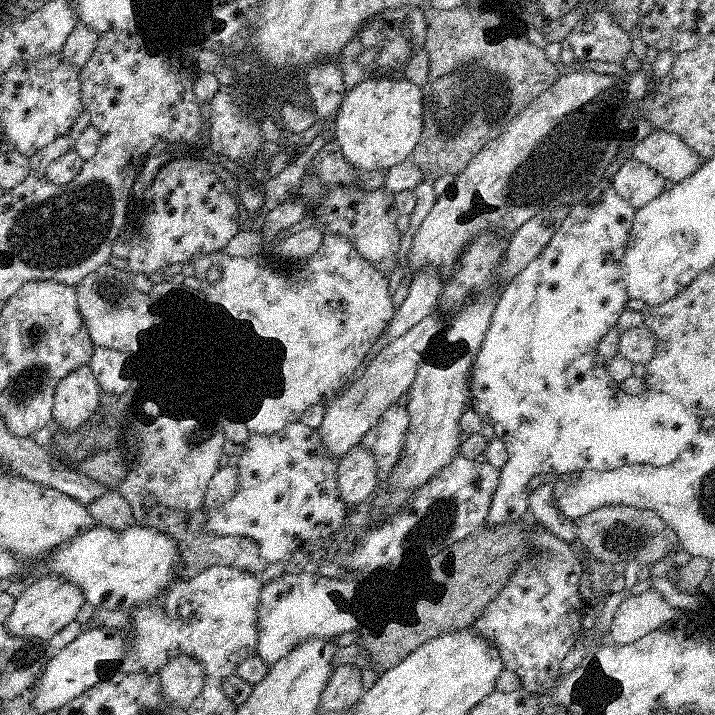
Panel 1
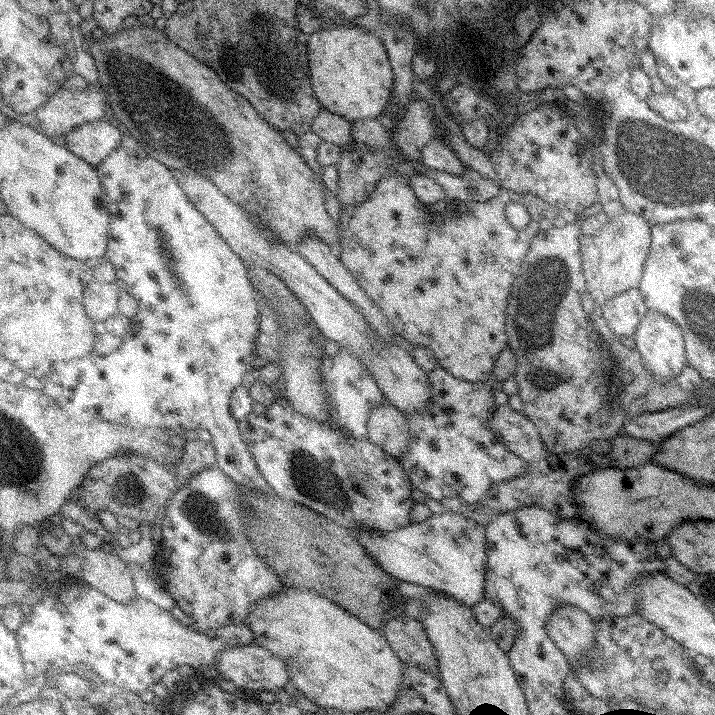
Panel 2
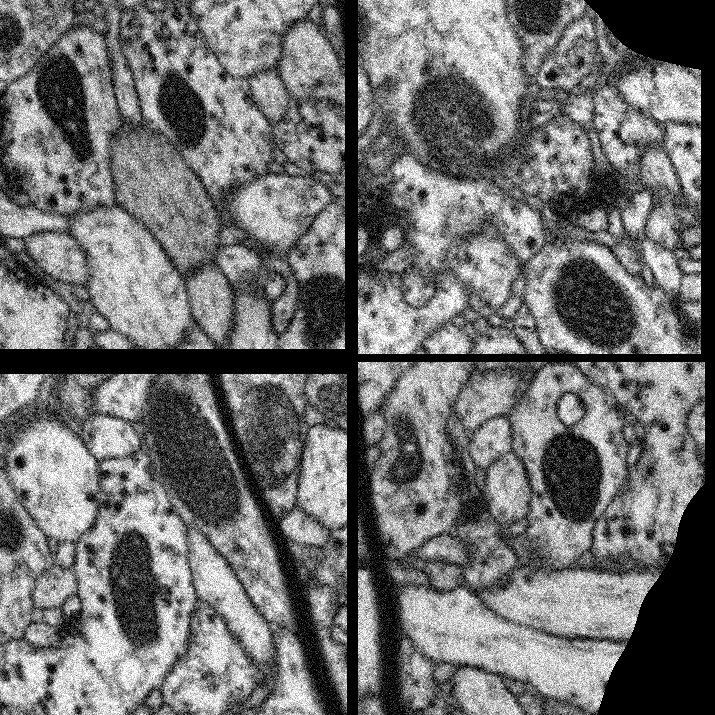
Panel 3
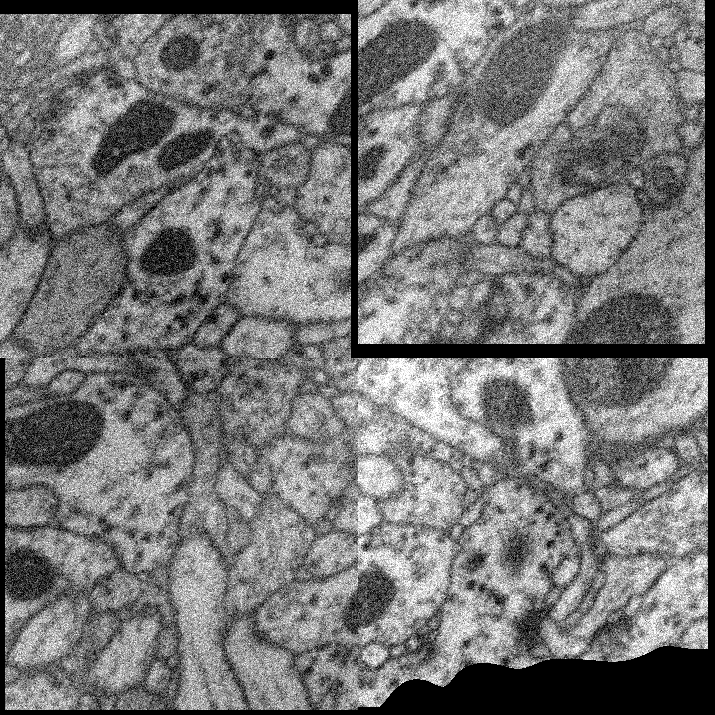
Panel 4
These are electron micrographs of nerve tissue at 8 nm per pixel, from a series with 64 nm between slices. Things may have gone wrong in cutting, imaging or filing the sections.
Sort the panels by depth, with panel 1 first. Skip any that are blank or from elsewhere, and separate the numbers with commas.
1, 2, 3, 4

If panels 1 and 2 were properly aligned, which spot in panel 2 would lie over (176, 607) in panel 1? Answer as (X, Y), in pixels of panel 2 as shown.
(567, 548)

